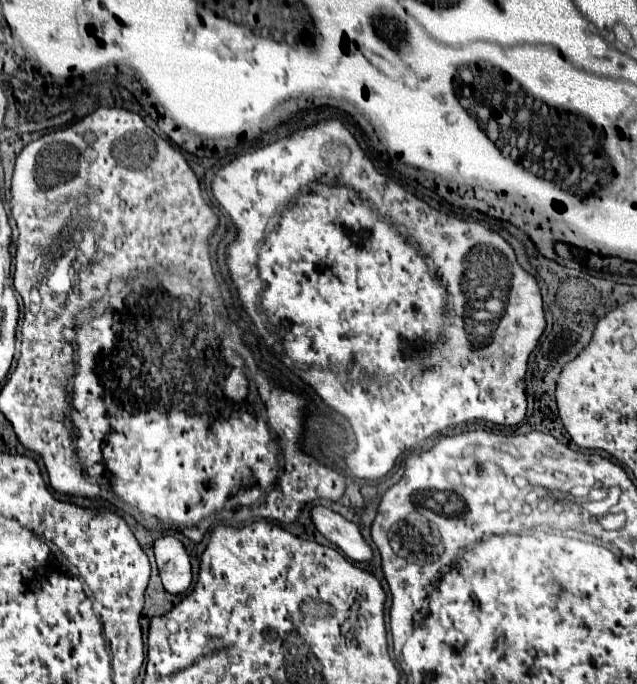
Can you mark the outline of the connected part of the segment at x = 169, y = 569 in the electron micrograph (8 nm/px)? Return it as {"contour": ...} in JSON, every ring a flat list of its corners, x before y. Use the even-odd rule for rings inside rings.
{"contour":[[163,536,153,546,161,582,169,594,181,594,191,586,191,562,183,544,173,536]]}

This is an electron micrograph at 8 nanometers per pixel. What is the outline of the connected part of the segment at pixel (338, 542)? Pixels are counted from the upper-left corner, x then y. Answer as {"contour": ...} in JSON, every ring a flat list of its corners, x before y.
{"contour":[[315,506,311,510,313,524,317,530,335,546,339,546,351,560,355,562,369,562,373,558,371,546,363,540,359,528,343,518,341,514,325,508,325,506]]}

